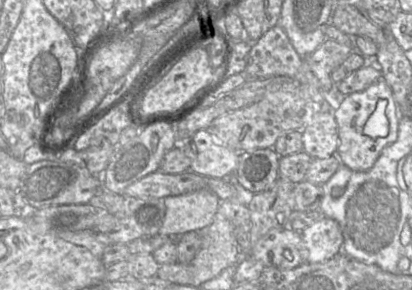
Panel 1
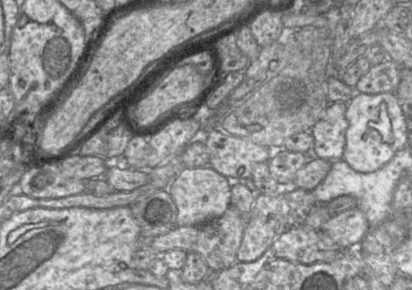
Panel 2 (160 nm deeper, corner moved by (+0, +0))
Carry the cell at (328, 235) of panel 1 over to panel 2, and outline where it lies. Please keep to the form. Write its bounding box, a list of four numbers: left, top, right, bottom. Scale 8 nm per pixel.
[320,208,370,249]

